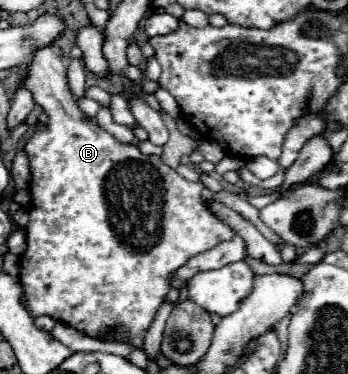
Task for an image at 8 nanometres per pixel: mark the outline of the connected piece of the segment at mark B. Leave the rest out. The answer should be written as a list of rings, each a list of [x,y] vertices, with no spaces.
[[[45,46],[45,50],[37,50],[37,54],[33,54],[33,62],[27,62],[25,66],[29,66],[29,78],[25,78],[25,86],[29,86],[29,92],[33,94],[33,100],[43,106],[43,110],[49,114],[49,122],[47,122],[47,130],[35,132],[31,136],[31,140],[25,144],[25,152],[31,160],[31,206],[29,206],[29,224],[25,226],[27,230],[27,250],[21,254],[19,260],[19,280],[25,288],[25,306],[29,308],[29,312],[33,316],[51,316],[59,322],[65,322],[73,328],[77,328],[79,332],[93,336],[93,338],[103,338],[107,334],[113,334],[119,340],[125,342],[133,342],[135,346],[143,348],[143,334],[147,332],[149,324],[155,318],[155,312],[159,310],[159,306],[165,302],[165,294],[169,292],[169,284],[167,284],[167,276],[177,270],[179,266],[183,266],[189,258],[211,250],[213,246],[217,246],[219,242],[225,242],[229,238],[235,236],[233,230],[229,230],[229,226],[225,226],[207,206],[207,202],[203,202],[201,198],[201,190],[203,184],[201,182],[189,182],[183,176],[179,176],[173,168],[169,168],[167,164],[163,164],[163,160],[159,156],[143,156],[139,152],[137,146],[125,146],[119,144],[109,132],[105,132],[99,124],[95,124],[93,120],[87,120],[87,116],[79,110],[69,86],[67,86],[67,68],[61,60],[61,56],[55,52],[53,46]]]

